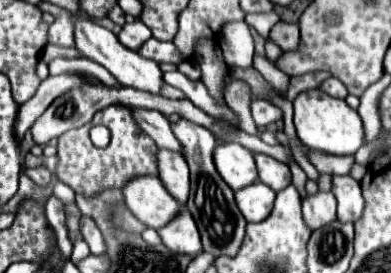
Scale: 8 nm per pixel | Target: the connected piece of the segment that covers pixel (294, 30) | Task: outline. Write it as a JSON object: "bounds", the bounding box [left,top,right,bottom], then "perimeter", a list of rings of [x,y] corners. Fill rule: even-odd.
{"bounds":[269,22,299,50],"perimeter":[[[277,22],[269,32],[269,40],[273,40],[281,50],[295,50],[299,44],[299,26],[291,22]]]}

